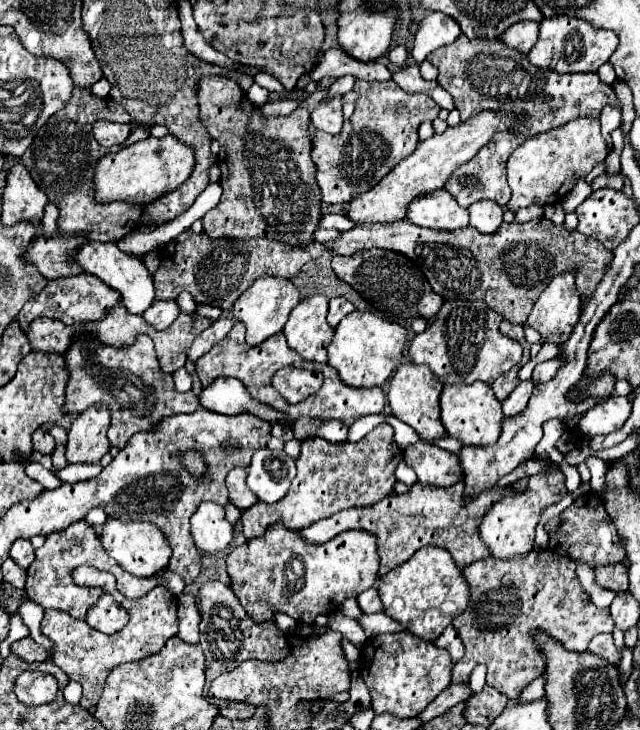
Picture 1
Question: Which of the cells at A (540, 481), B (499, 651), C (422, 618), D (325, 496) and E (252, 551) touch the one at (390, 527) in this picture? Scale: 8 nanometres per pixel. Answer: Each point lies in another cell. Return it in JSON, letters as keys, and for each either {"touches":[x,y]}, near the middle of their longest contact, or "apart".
{"A":{"touches":[488,511]},"B":{"touches":[476,560]},"C":{"touches":[417,550]},"D":{"touches":[343,510]},"E":{"touches":[339,535]}}

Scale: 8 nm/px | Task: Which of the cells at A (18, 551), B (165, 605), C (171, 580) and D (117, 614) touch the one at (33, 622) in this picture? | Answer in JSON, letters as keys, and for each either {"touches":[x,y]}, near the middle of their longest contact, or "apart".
{"A":"apart","B":{"touches":[46,635]},"C":{"touches":[35,602]},"D":"apart"}

